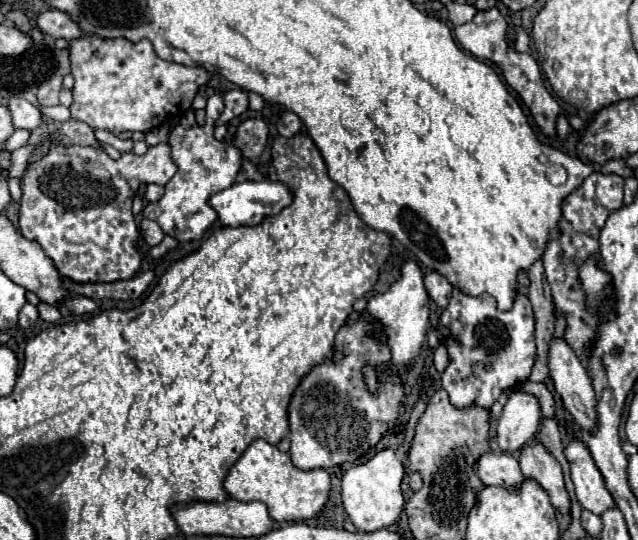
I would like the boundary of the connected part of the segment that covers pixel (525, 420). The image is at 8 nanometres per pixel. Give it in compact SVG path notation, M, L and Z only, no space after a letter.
M514 391L498 419L498 447L502 451L518 451L526 445L540 427L540 403L532 393Z

